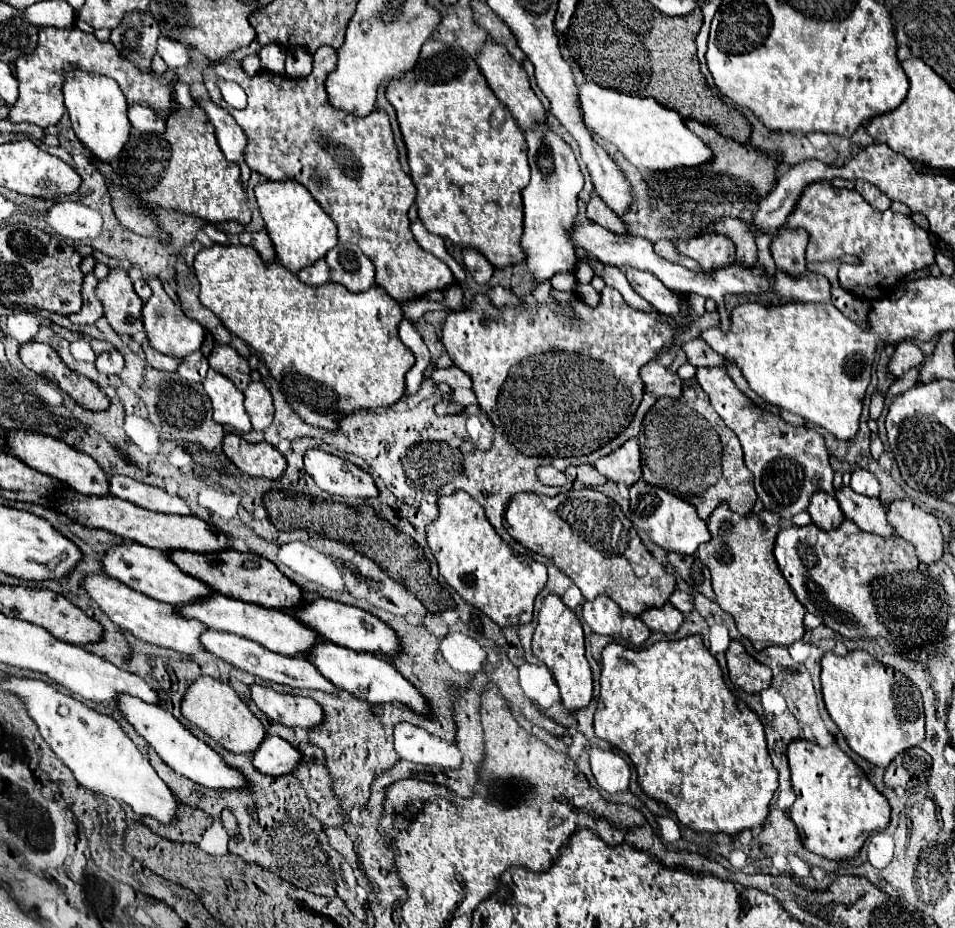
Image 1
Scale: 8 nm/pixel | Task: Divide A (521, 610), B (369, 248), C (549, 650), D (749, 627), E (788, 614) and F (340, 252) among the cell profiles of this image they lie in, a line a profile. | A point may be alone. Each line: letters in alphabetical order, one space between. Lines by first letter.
A
B
C
D E
F

